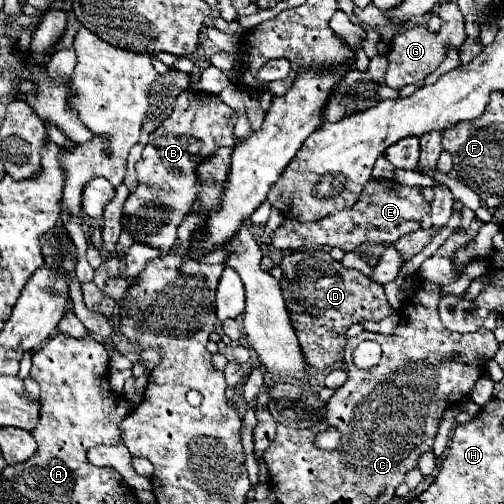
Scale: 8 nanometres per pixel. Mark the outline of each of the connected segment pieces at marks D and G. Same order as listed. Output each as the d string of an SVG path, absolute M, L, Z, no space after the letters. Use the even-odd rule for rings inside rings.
M315 249L315 251L293 251L283 257L283 279L279 281L285 305L293 323L293 329L299 337L303 355L307 357L307 363L315 369L325 369L339 361L339 353L345 347L345 331L357 323L357 321L381 321L387 315L391 315L391 305L383 293L383 285L371 281L369 277L361 275L355 269L345 269L341 261L331 259L327 251Z
M443 1L441 7L439 7L439 15L443 19L443 25L437 33L429 31L427 25L413 25L391 41L391 47L385 55L389 59L389 69L387 69L387 75L385 75L385 83L391 89L401 89L407 83L419 83L423 77L427 77L429 73L433 73L439 67L439 63L447 57L449 49L459 51L459 47L465 43L465 39L467 39L465 21L463 21L463 13L457 7L457 3Z

